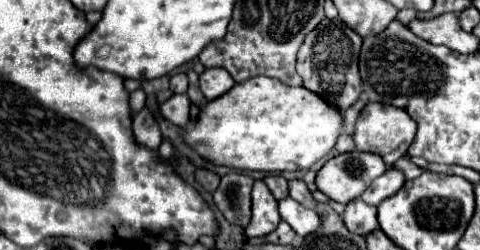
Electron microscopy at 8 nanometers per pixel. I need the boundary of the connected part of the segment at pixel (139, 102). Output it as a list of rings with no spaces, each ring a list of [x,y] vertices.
[[[140,88],[130,94],[130,110],[132,110],[132,116],[136,116],[136,112],[144,108],[144,100],[146,100],[146,96],[144,96],[144,92]]]

